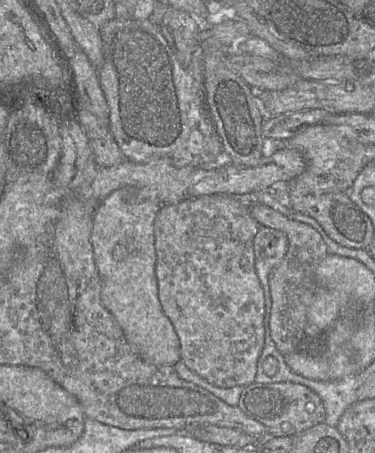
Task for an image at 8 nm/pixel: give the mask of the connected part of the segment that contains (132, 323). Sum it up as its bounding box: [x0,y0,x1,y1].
[91,187,181,366]

